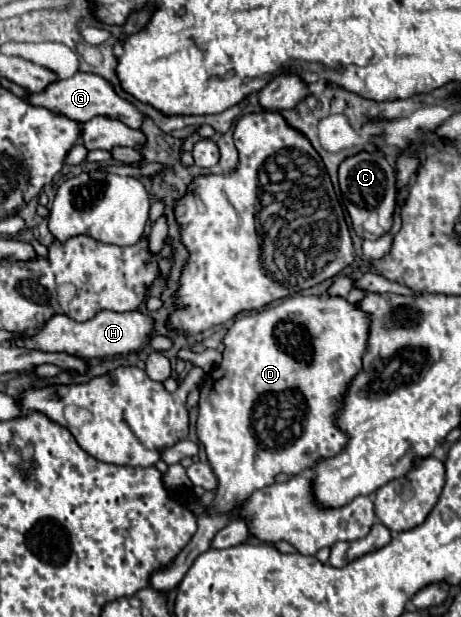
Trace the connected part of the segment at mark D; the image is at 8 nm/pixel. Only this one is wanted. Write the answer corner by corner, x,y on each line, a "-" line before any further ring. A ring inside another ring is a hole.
328,293
306,295
292,305
288,297
276,307
234,319
232,327
224,335
222,363
206,375
210,381
202,383
196,423
198,439
204,445
220,487
214,501
197,518
198,531
192,541
184,547
184,551
180,551
170,567
152,575
152,587
158,591
174,589
194,559
210,549
214,535
238,515
238,509
250,499
254,491
272,485
276,475
300,475
302,471
310,471
320,461
338,455
348,445
348,433
338,427
338,417
342,413
350,381
362,369
370,321
370,315
364,313
358,303
350,303
346,297

